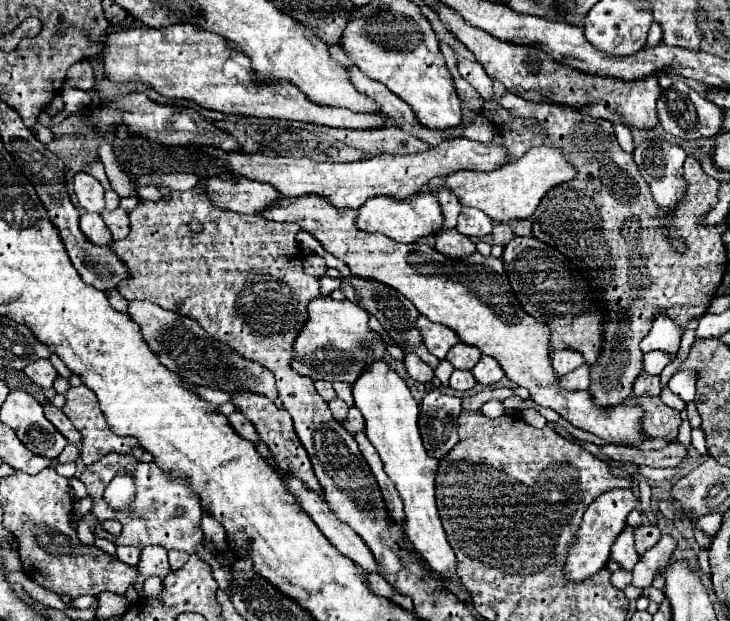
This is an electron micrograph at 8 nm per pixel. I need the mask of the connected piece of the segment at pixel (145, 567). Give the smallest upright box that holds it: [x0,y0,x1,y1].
[138,546,170,582]

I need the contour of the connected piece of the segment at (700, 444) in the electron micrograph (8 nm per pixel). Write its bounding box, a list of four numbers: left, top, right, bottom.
[692,428,708,456]

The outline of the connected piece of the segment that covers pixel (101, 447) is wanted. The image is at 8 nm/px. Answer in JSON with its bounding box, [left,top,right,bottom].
[62,384,138,464]

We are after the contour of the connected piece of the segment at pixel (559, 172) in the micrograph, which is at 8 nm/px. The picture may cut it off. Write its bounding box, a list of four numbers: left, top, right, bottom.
[422,146,576,222]

